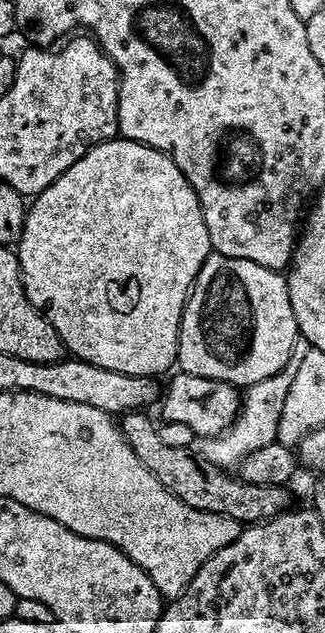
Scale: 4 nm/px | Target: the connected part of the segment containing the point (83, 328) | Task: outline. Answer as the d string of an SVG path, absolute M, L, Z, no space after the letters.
M115 136L109 142L96 144L87 154L80 156L80 160L72 164L72 168L68 168L57 180L48 184L48 188L33 195L26 212L24 232L18 241L16 253L22 273L22 287L28 300L35 304L46 302L45 316L62 339L63 347L73 357L82 358L88 364L96 364L112 372L145 378L159 376L158 374L164 373L170 365L172 367L175 365L178 356L178 333L182 323L182 313L186 307L186 299L190 297L190 290L198 278L200 268L212 251L208 224L204 224L204 212L200 208L198 194L192 188L192 184L188 184L184 172L180 172L180 168L176 168L176 164L164 152L139 142L133 142L131 138Z

